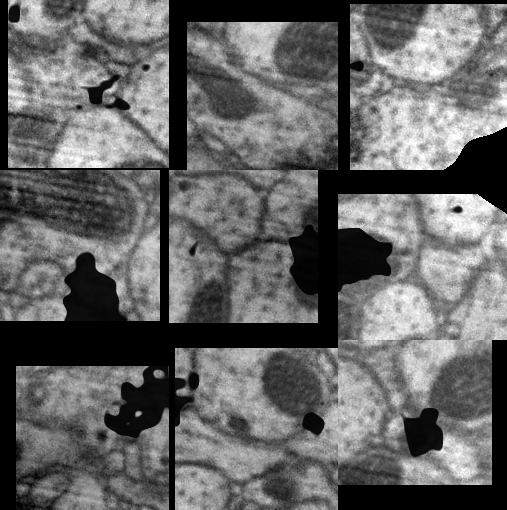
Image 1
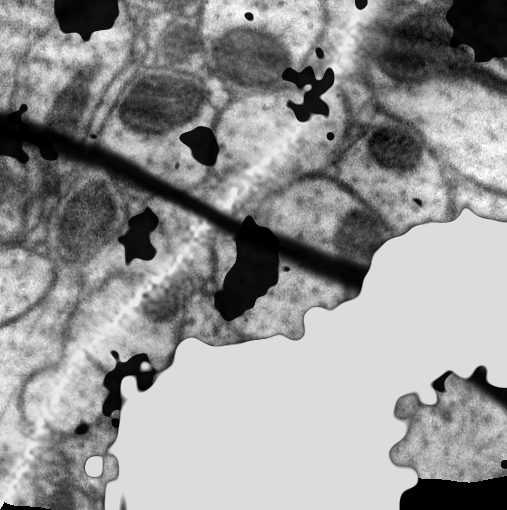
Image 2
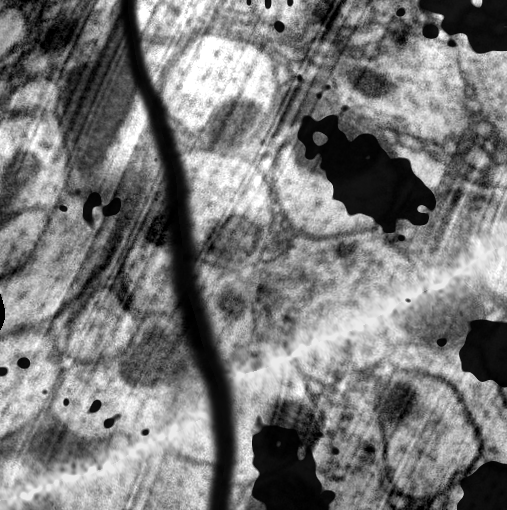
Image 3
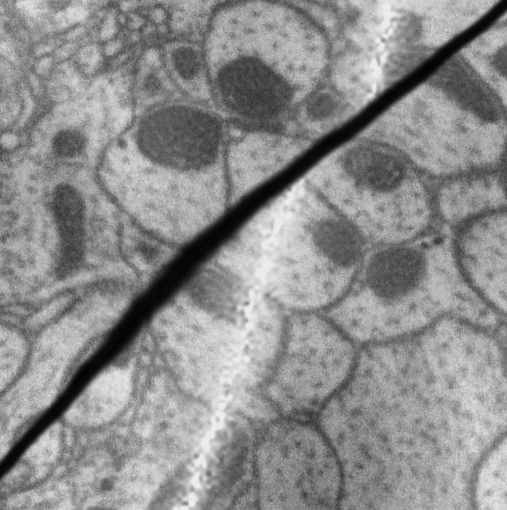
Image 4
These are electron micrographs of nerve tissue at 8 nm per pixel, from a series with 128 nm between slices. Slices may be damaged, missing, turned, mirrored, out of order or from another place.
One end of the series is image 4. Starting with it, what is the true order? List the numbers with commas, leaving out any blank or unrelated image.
4, 1, 2, 3

